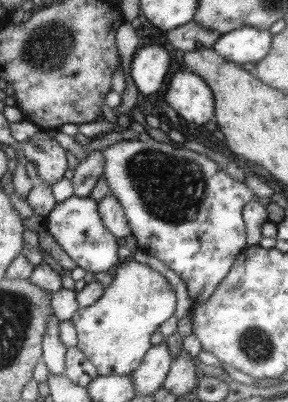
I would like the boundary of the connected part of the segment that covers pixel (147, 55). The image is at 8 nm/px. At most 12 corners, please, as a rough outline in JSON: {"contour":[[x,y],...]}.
{"contour":[[141,44],[130,71],[138,92],[154,96],[170,69],[166,49]]}

